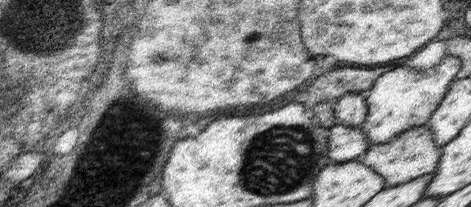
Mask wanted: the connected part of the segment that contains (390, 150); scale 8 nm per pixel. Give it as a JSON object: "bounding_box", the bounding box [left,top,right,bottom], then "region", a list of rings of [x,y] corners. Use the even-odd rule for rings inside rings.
{"bounding_box":[361,125,442,187],"region":[[[423,125],[400,133],[390,142],[371,145],[361,161],[385,178],[385,187],[394,187],[434,172],[441,159],[442,150],[436,144],[434,133]]]}

